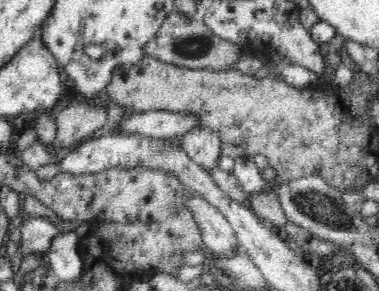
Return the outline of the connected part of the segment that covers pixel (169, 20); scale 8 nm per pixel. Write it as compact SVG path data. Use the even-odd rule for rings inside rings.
M176 10L170 13L156 33L156 36L144 46L144 54L153 56L165 63L191 69L210 68L211 70L232 70L241 56L241 46L216 36L202 20L184 17Z

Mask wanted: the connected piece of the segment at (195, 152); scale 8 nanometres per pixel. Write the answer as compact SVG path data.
M198 125L183 134L180 147L204 171L214 170L218 168L217 162L222 154L218 135Z

